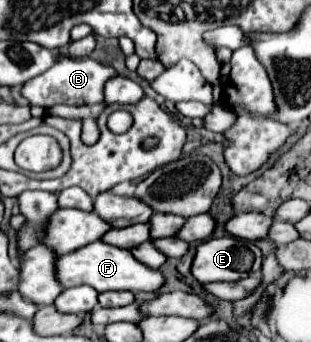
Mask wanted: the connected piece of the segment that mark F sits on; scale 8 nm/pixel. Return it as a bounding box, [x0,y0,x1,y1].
[56,240,164,292]

